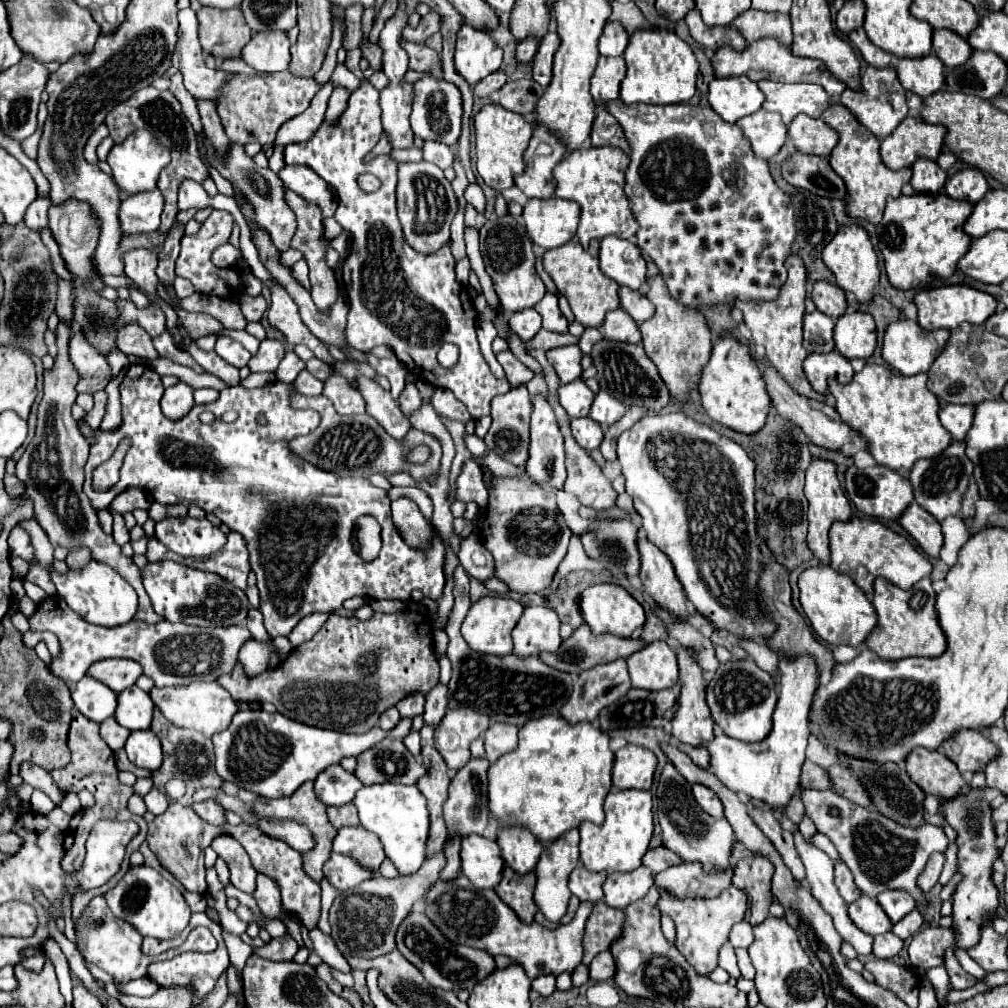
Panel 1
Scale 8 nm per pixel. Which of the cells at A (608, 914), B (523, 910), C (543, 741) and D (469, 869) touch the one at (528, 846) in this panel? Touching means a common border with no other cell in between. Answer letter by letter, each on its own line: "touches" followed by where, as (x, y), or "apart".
A: apart
B: touches (516, 872)
C: touches (524, 829)
D: touches (500, 850)

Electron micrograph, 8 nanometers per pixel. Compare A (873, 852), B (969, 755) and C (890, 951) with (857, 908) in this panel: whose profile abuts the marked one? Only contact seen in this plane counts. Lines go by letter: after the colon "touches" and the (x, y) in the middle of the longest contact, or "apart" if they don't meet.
A: touches (869, 896)
B: apart
C: touches (883, 933)

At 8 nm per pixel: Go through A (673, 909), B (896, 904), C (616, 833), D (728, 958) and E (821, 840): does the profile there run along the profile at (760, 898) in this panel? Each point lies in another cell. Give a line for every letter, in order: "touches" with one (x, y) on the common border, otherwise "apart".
A: touches (745, 896)
B: apart
C: apart
D: apart
E: apart

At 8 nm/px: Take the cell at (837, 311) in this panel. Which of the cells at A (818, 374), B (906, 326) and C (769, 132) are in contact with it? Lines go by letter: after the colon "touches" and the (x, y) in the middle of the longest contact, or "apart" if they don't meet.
A: apart
B: apart
C: apart

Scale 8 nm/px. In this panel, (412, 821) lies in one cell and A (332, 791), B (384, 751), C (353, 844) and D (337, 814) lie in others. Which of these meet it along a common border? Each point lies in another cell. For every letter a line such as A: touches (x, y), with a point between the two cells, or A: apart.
A: touches (356, 792)
B: touches (389, 782)
C: touches (376, 837)
D: touches (357, 812)

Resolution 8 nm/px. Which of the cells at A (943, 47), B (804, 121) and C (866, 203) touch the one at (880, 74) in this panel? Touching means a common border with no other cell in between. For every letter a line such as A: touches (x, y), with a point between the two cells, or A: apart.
A: apart
B: apart
C: touches (859, 121)

